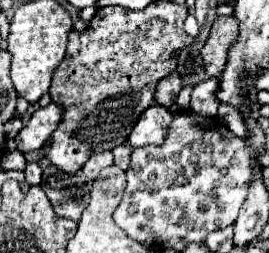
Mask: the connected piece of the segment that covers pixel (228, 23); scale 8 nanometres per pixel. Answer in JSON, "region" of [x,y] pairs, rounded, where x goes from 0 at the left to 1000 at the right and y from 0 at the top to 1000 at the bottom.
{"region":[[[807,63],[762,182],[747,190],[770,300],[822,300],[851,190],[881,166],[881,79],[874,63]]]}

